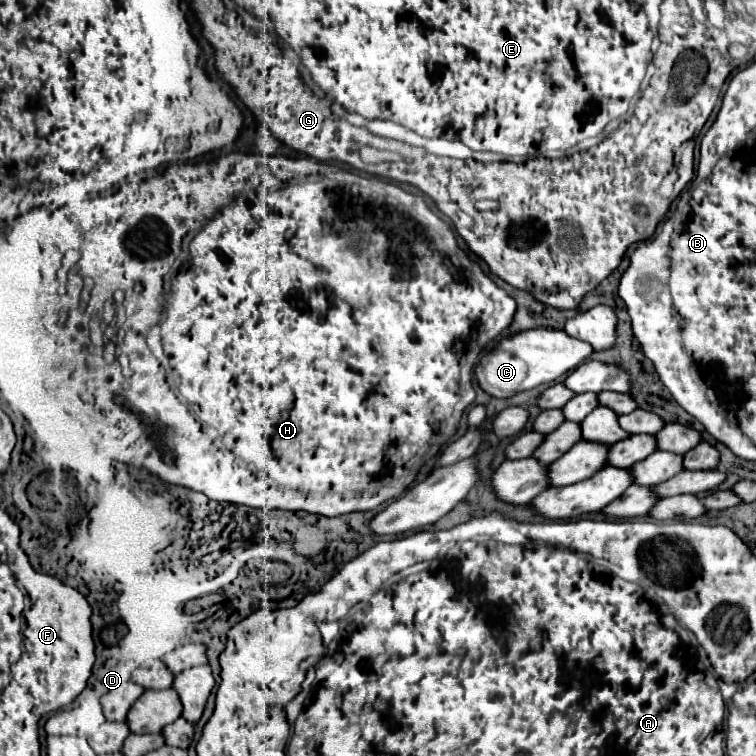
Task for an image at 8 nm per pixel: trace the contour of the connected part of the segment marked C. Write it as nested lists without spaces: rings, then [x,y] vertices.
[[[530,329],[502,339],[488,355],[482,357],[474,374],[479,386],[492,397],[512,397],[518,391],[534,389],[542,383],[552,383],[560,379],[564,373],[576,369],[582,361],[586,361],[592,351],[594,349],[590,343],[572,339],[564,331]]]

